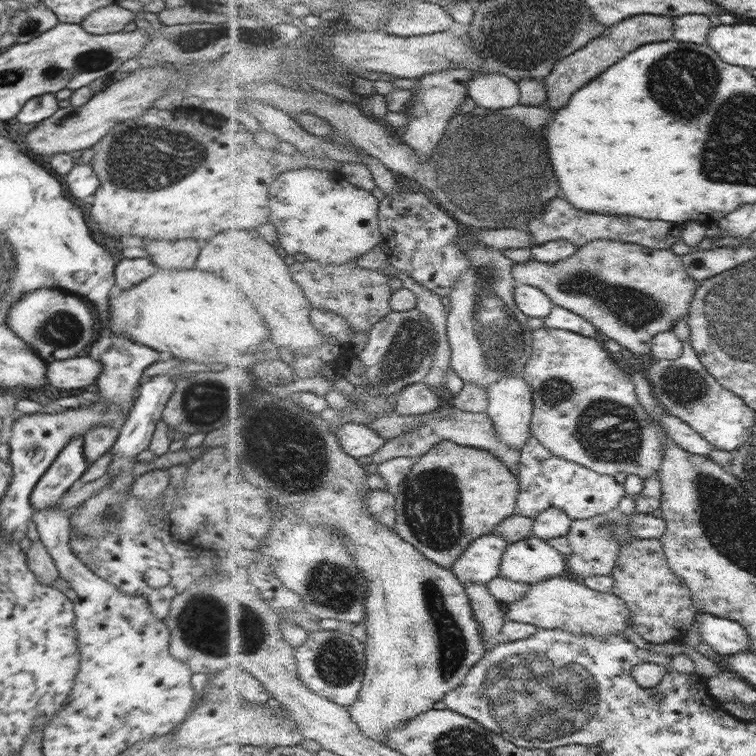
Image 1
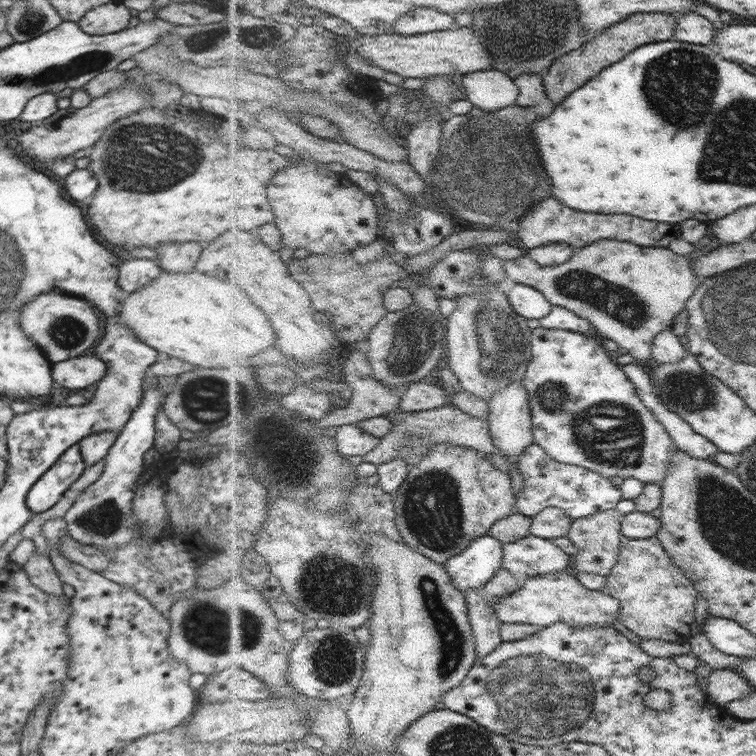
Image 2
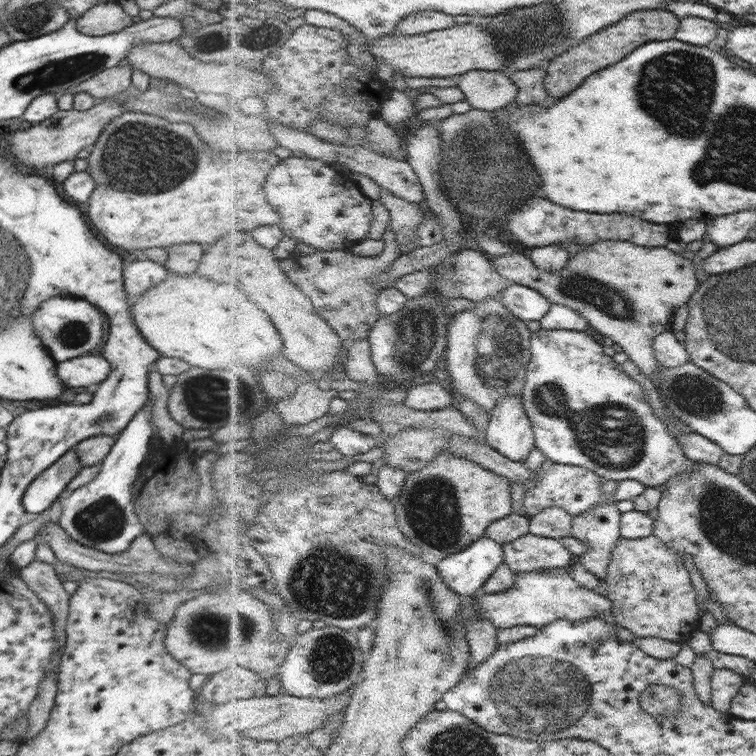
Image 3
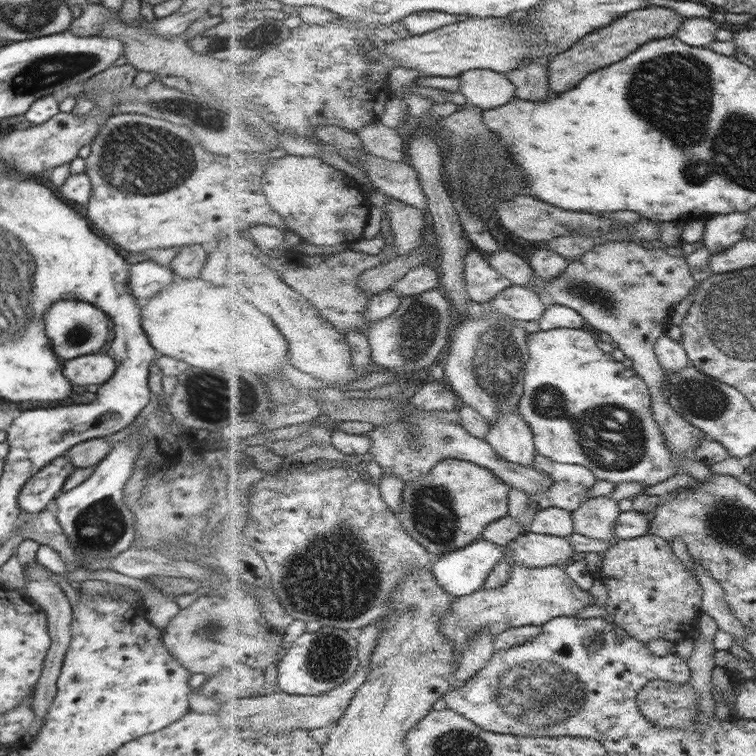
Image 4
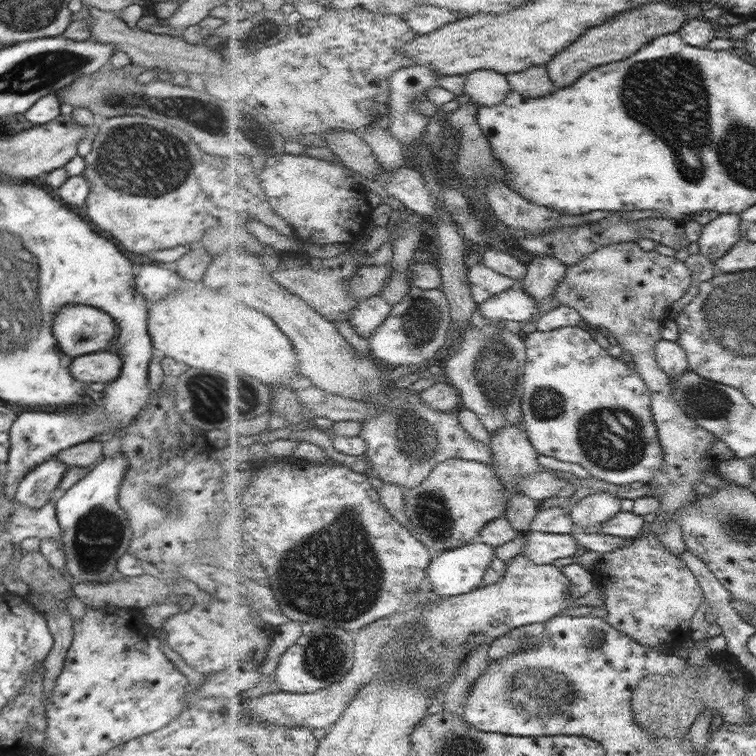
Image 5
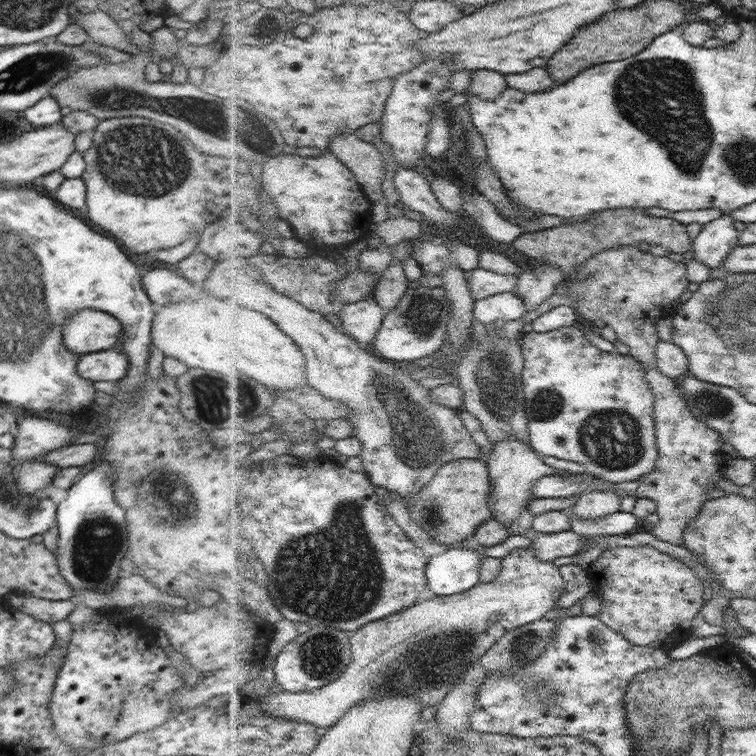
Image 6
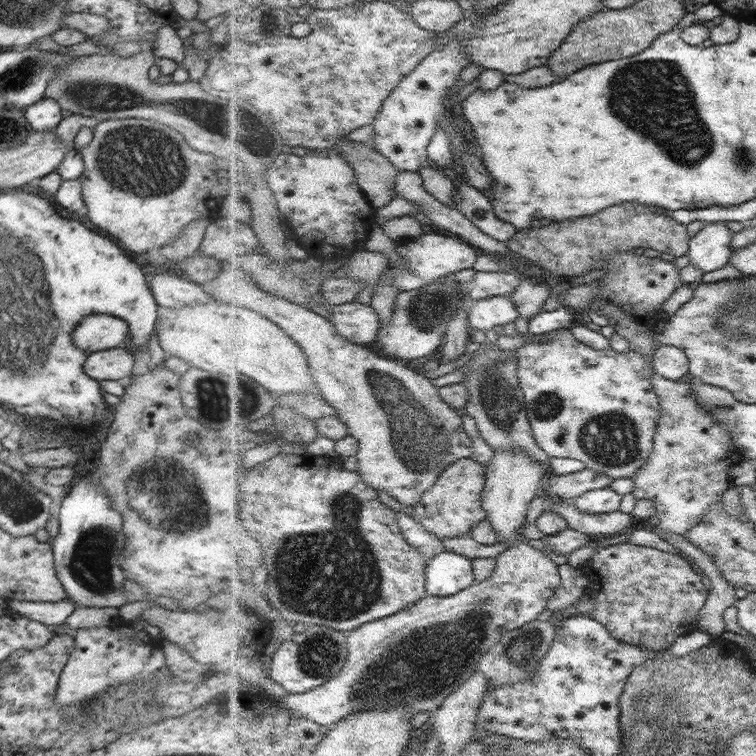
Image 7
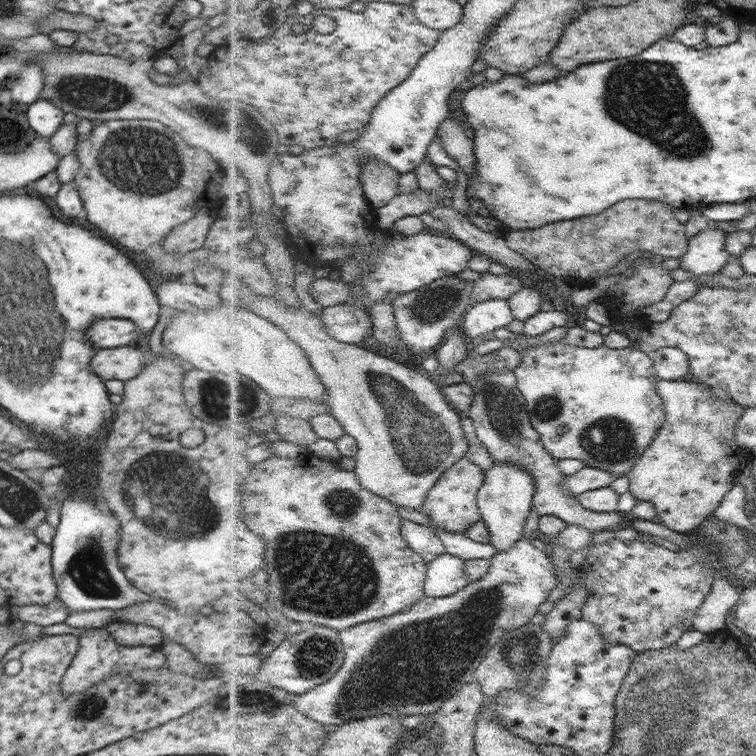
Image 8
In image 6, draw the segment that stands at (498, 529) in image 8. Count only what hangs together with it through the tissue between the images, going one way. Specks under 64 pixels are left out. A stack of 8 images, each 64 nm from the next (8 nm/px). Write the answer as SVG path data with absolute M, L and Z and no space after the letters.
M510 438L496 443L488 463L492 474L492 510L496 514L496 520L500 520L510 529L518 518L522 518L522 512L526 510L528 502L533 500L534 488L542 478L556 473L560 476L568 475L567 471L548 465L543 455L520 438Z

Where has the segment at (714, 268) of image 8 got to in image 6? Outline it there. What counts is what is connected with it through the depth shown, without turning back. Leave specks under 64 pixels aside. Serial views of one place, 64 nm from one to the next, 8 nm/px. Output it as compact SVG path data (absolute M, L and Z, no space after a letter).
M722 214L720 218L705 224L693 240L691 249L694 256L710 269L721 268L727 257L738 244L738 235L732 216Z

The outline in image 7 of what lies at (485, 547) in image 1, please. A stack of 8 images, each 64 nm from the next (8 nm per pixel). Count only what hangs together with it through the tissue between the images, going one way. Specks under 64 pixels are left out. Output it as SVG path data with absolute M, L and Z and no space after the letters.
M443 552L427 566L428 595L449 597L470 588L476 582L474 560L460 552Z

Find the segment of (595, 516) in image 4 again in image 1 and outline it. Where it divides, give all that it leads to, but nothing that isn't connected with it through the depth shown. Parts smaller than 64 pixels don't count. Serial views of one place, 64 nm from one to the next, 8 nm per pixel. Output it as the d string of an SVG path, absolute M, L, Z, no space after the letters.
M601 514L592 518L574 520L568 535L574 554L569 558L568 566L572 572L582 578L594 575L612 575L621 556L621 542L618 533L612 529L611 515Z

